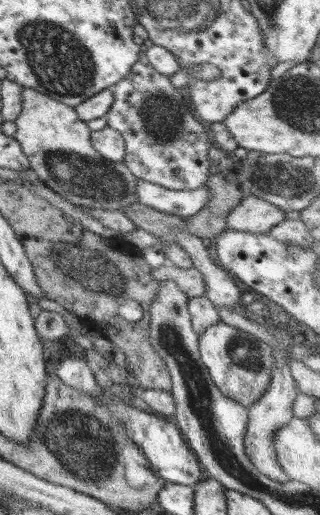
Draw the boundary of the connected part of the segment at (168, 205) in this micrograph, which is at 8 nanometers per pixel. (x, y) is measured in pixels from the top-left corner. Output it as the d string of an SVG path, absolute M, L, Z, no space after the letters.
M137 179L136 192L140 204L186 219L198 214L211 197L206 186L196 190L172 190L142 179Z

